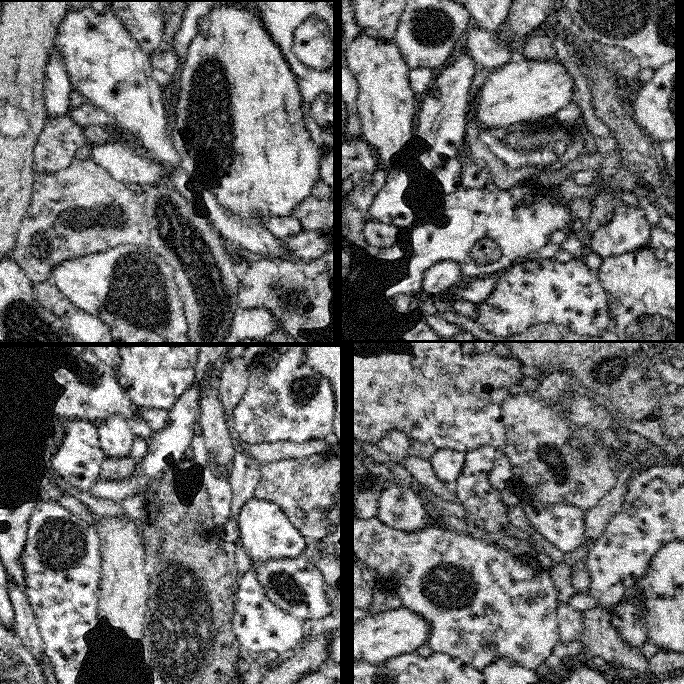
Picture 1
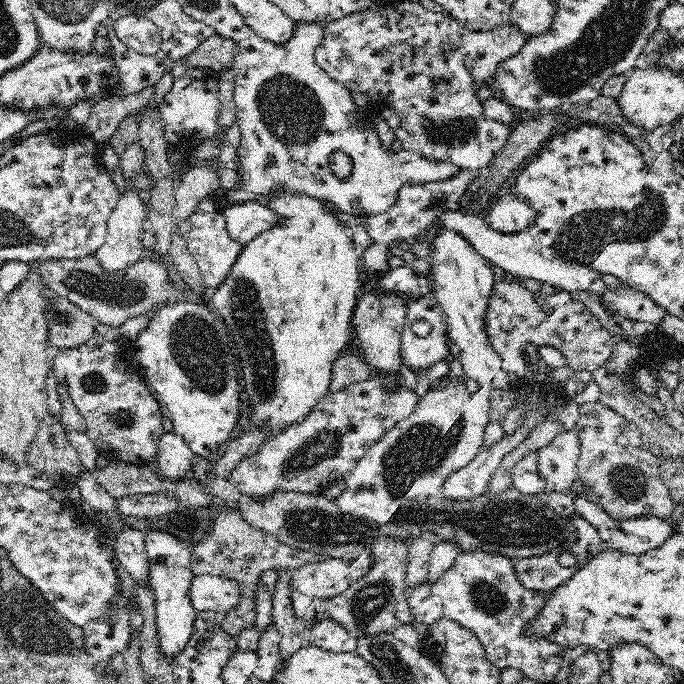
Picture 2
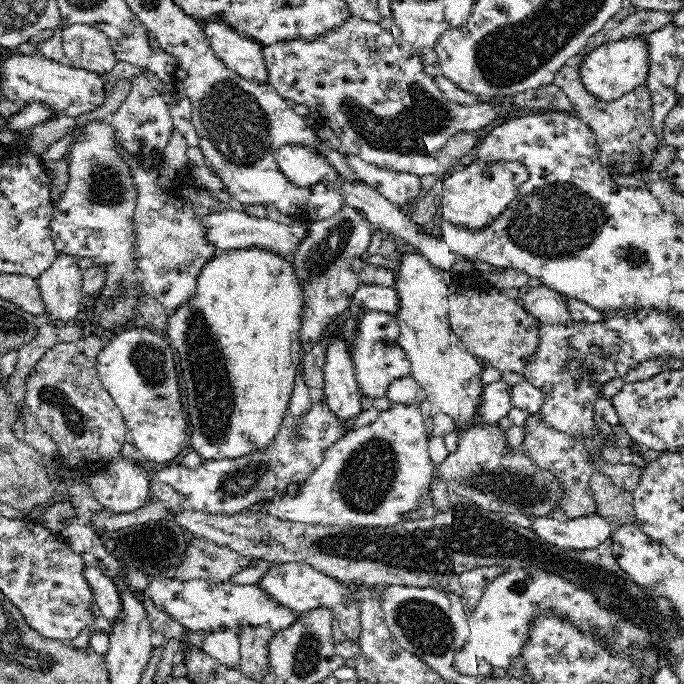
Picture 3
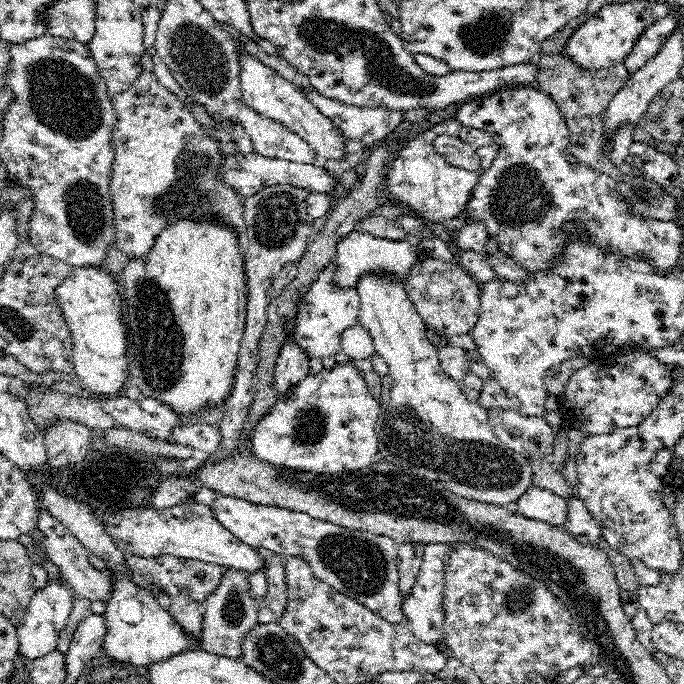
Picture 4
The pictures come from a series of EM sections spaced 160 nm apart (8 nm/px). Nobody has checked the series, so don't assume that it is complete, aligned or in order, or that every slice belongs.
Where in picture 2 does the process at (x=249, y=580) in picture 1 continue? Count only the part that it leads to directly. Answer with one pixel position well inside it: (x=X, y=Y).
(x=327, y=636)

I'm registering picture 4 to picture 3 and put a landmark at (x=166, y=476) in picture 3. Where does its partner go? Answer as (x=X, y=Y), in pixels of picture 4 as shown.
(x=109, y=401)

